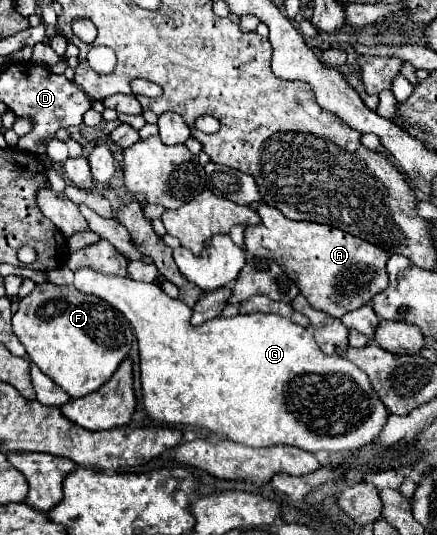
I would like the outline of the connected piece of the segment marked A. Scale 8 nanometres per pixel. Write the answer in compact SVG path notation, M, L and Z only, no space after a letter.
M259 205L257 213L261 223L245 229L245 249L257 257L273 259L283 265L283 271L295 281L311 307L333 317L343 317L387 287L389 279L385 265L389 255L381 247L329 225L291 221L269 205Z

